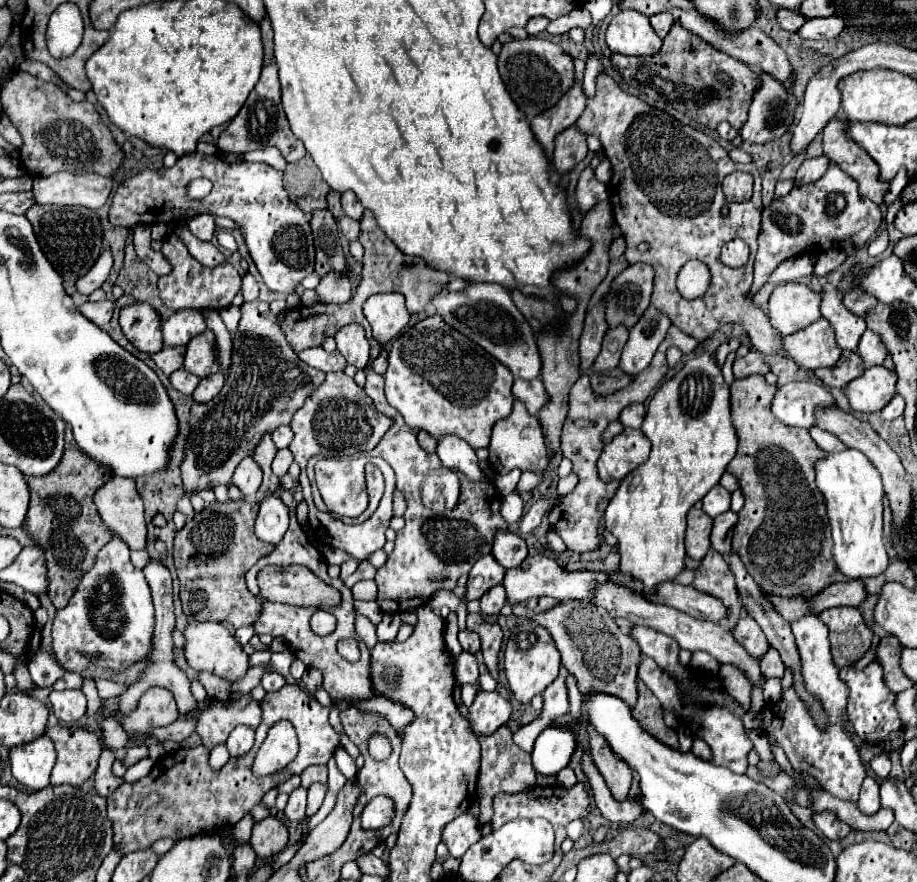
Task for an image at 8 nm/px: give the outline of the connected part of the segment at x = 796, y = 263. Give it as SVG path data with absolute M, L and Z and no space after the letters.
M792 256L790 260L784 260L768 278L768 284L782 284L792 282L802 276L810 276L814 272L812 256Z

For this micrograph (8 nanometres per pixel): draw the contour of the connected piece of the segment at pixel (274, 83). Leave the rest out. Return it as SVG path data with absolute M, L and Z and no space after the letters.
M270 62L268 66L262 68L262 76L258 80L258 84L254 86L254 90L250 92L246 104L242 106L242 110L236 114L236 118L226 126L226 130L220 134L218 138L218 148L224 154L234 154L240 156L244 152L250 150L258 150L264 146L276 146L286 162L294 162L300 160L306 154L304 144L292 134L288 120L284 116L282 104L280 104L280 82L278 82L278 68L274 62Z

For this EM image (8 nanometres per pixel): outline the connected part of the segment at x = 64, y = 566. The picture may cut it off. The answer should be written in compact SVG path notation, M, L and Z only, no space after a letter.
M66 428L66 448L60 466L42 478L28 478L30 508L26 524L34 542L44 546L48 562L48 596L56 610L66 608L74 588L78 588L84 572L94 564L98 554L98 540L112 538L112 532L102 524L98 510L94 508L94 492L110 478L110 468L94 462L82 454L72 438L72 430Z

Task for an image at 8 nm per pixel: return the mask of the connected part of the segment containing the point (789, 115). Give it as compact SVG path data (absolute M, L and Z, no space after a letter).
M760 72L758 88L754 92L754 98L752 98L752 104L748 110L748 122L742 126L740 136L752 144L766 144L770 140L780 138L782 134L788 134L794 126L796 106L798 106L798 100L790 88L786 88L780 80L774 80L774 76L766 76L764 72Z

